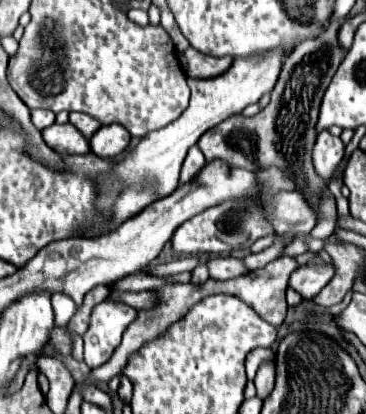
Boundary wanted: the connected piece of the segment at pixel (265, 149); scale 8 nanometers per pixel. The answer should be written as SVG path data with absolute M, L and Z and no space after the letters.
M343 19L331 23L331 31L327 31L327 35L319 35L319 39L303 41L299 47L295 47L295 51L283 63L277 85L271 91L269 105L261 113L253 117L229 117L199 139L197 147L203 151L207 161L219 159L233 169L249 169L253 173L267 167L277 167L295 183L295 189L305 197L305 201L319 211L319 203L327 193L329 181L315 173L313 147L317 139L317 119L323 93L327 91L343 59L343 51L337 43L337 29L341 23Z

